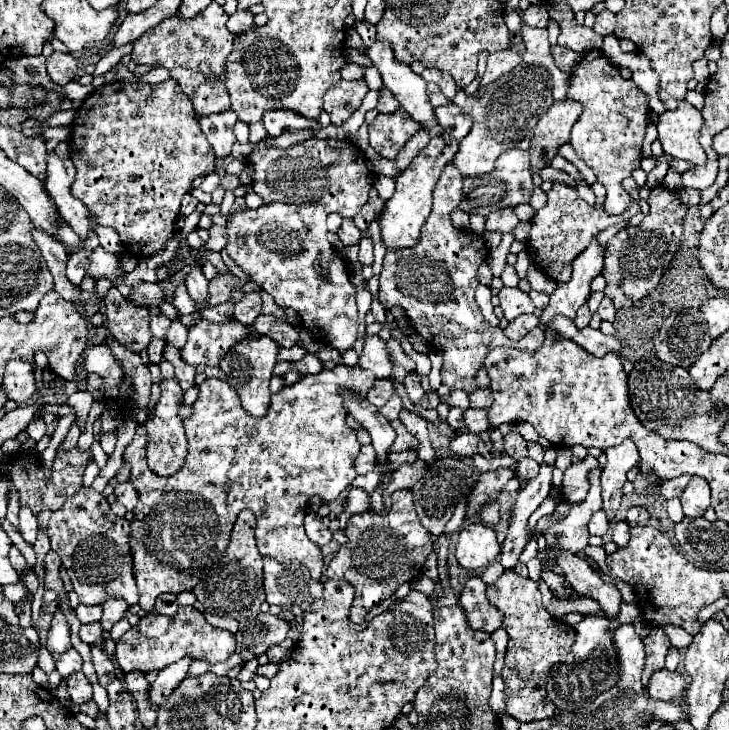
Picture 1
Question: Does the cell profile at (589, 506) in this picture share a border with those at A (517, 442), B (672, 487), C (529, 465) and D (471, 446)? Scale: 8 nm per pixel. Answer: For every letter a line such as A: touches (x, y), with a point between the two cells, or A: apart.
A: apart
B: apart
C: apart
D: apart

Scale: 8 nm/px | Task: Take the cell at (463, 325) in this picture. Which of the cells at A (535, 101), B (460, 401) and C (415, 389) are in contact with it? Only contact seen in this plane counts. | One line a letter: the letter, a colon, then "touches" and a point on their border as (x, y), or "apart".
A: touches (457, 169)
B: touches (460, 389)
C: apart

